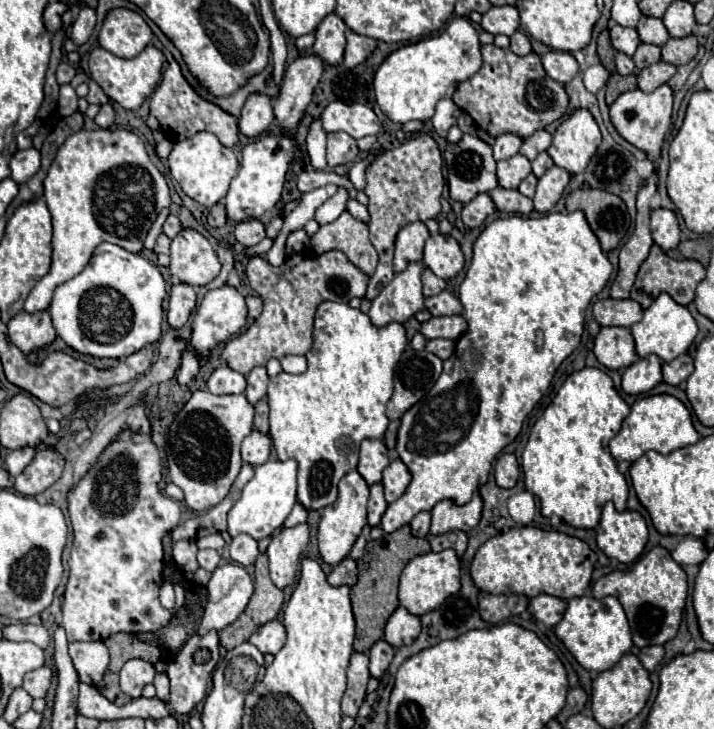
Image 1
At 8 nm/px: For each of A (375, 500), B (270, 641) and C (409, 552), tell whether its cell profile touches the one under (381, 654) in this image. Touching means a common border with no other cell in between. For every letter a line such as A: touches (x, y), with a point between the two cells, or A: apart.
A: apart
B: apart
C: touches (374, 643)

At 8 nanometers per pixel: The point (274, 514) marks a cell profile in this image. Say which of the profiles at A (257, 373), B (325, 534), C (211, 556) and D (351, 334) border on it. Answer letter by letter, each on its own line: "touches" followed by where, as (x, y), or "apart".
A: apart
B: apart
C: apart
D: touches (296, 474)

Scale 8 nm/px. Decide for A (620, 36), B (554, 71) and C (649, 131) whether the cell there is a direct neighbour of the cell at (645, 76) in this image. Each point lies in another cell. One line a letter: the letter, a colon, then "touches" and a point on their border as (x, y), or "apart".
A: apart
B: apart
C: touches (653, 89)

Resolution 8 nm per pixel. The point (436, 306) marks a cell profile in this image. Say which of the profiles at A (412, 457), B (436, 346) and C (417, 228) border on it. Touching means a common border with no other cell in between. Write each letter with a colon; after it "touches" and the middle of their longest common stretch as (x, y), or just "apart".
A: touches (460, 303)
B: apart
C: apart

